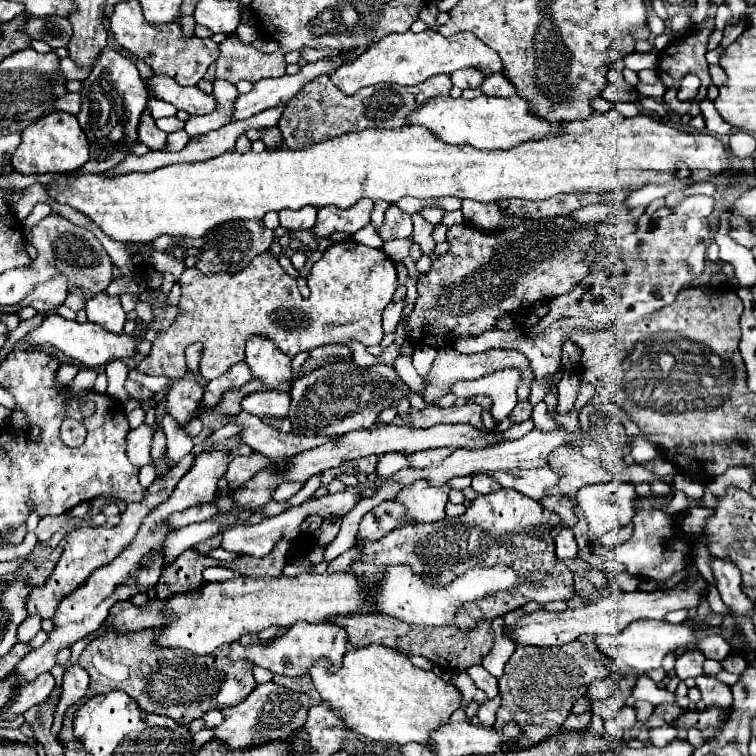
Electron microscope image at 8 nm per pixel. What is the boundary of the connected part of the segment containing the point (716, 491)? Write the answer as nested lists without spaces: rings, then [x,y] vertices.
[[[736,466],[730,467],[727,471],[717,476],[714,481],[707,485],[707,489],[715,495],[715,497],[723,497],[727,488],[734,486],[750,492],[753,476],[751,477],[750,468]]]

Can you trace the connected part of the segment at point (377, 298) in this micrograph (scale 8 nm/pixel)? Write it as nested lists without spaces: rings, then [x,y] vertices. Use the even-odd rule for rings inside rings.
[[[353,239],[333,243],[313,265],[309,275],[309,299],[299,295],[297,281],[281,269],[277,259],[269,253],[257,255],[243,271],[233,275],[201,275],[195,267],[183,273],[185,279],[187,273],[191,281],[183,283],[179,315],[167,331],[157,335],[151,353],[135,367],[141,373],[167,375],[171,379],[183,377],[185,347],[201,341],[201,377],[215,379],[233,363],[245,359],[245,339],[251,333],[269,337],[291,357],[325,343],[345,343],[347,339],[357,339],[367,347],[379,345],[383,339],[381,313],[391,303],[397,289],[393,261],[381,249],[369,249]]]

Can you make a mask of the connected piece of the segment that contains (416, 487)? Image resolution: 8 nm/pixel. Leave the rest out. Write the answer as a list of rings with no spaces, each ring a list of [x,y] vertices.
[[[419,479],[403,487],[395,499],[407,507],[407,515],[413,521],[433,523],[445,519],[445,505],[449,501],[449,491],[451,487],[447,483],[433,487],[429,485],[429,481]]]

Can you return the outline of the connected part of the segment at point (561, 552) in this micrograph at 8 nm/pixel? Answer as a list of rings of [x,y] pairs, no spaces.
[[[565,527],[565,529],[557,535],[557,539],[555,539],[555,553],[557,553],[557,557],[559,557],[561,561],[577,557],[577,541],[575,541],[573,529]]]

